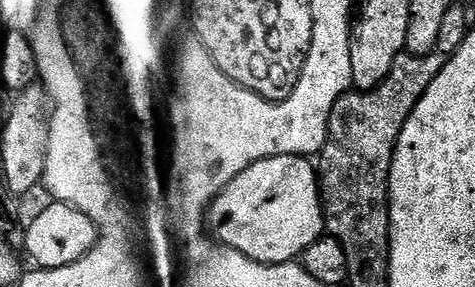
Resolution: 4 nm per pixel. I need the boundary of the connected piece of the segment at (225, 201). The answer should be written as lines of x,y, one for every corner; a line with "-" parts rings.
284,154
253,162
243,172
239,172
235,180
227,183
219,196
209,203
207,226
220,245
238,250
240,254
256,262
282,266
284,262
300,259
302,252
326,233
314,163
300,154

